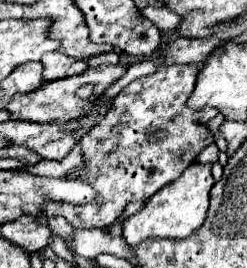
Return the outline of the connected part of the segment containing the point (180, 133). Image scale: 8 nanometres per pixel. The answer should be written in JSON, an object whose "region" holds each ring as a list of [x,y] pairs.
{"region":[[[171,64],[155,74],[143,76],[131,82],[111,104],[105,120],[101,120],[89,134],[81,138],[81,148],[85,154],[85,164],[89,168],[87,176],[81,180],[95,186],[99,196],[93,202],[83,206],[67,206],[67,204],[51,204],[45,214],[47,216],[63,216],[75,230],[85,228],[107,228],[111,226],[125,210],[129,202],[149,200],[151,194],[161,190],[165,184],[173,182],[189,164],[195,162],[199,152],[213,142],[207,130],[207,122],[217,114],[211,106],[201,110],[193,110],[187,106],[187,100],[195,88],[195,78],[199,74],[199,66],[193,64]]]}

